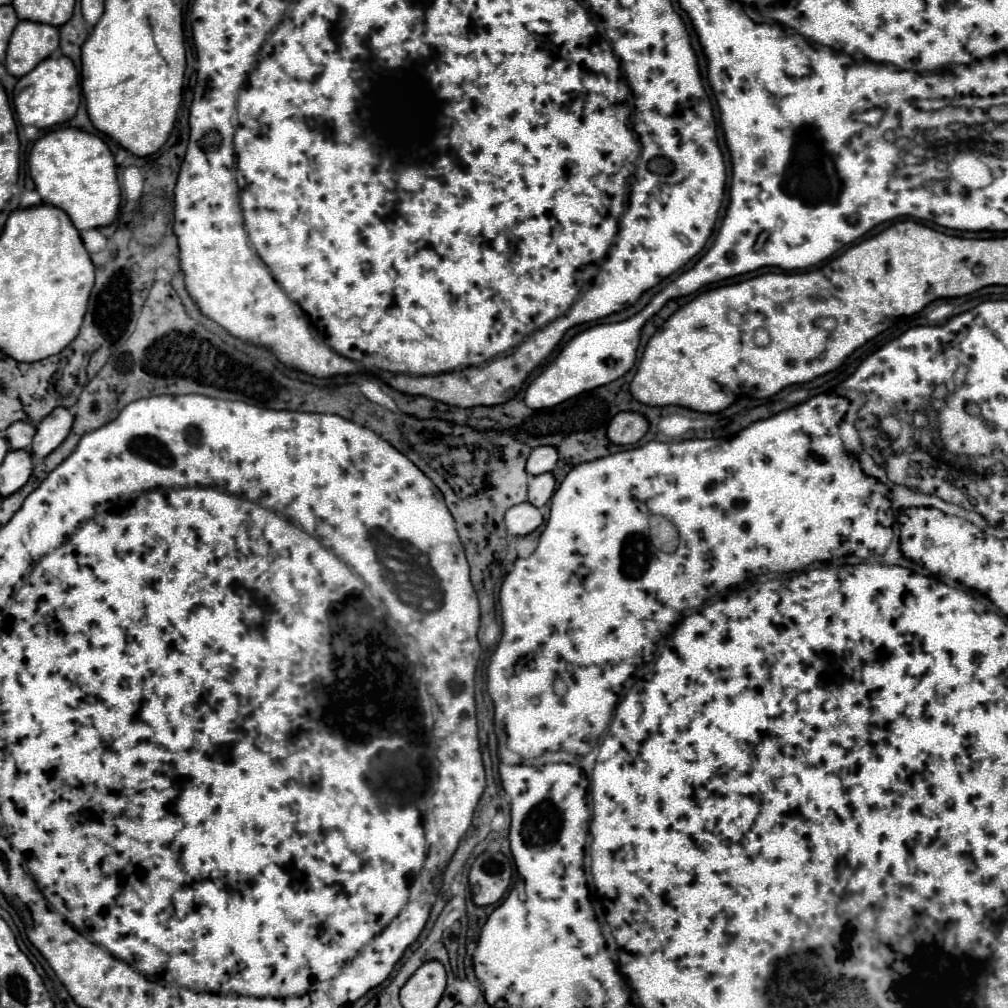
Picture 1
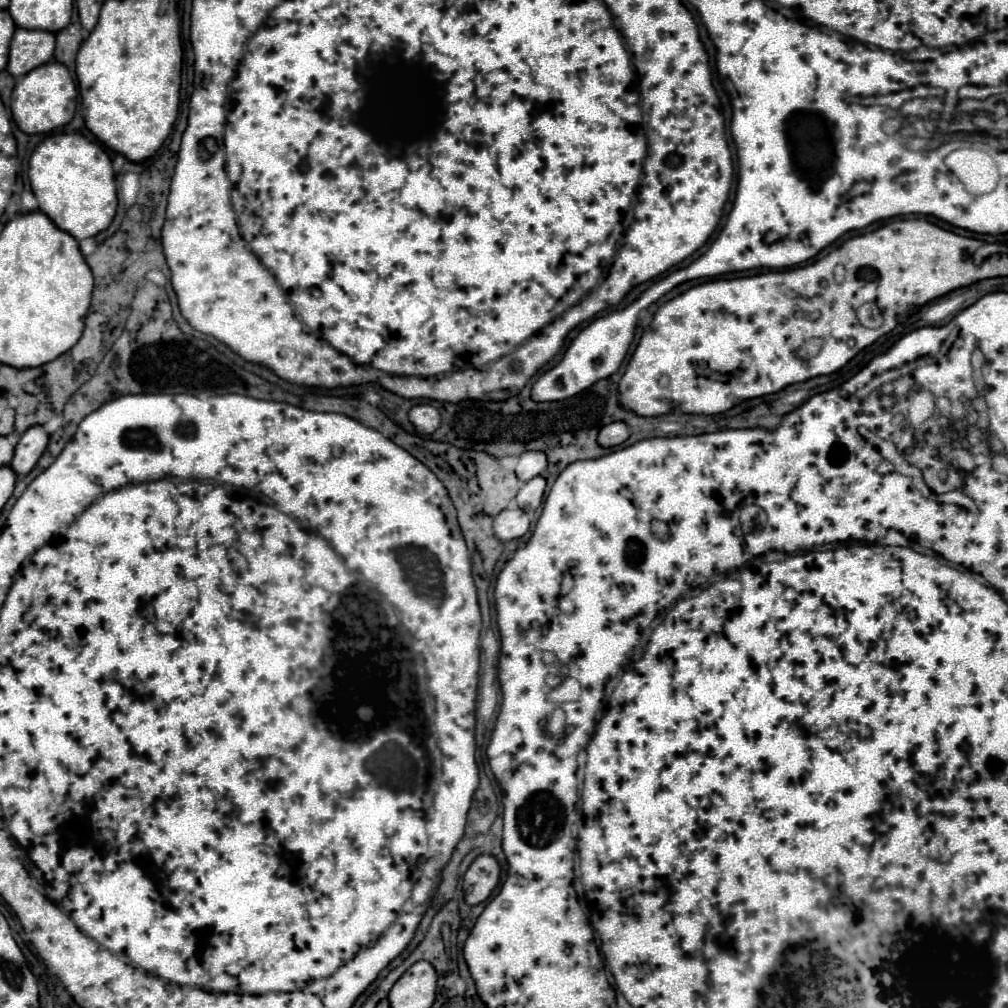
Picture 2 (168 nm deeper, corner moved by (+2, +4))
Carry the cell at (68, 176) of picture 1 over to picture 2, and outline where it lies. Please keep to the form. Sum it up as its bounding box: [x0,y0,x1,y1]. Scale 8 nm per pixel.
[29,134,117,240]

